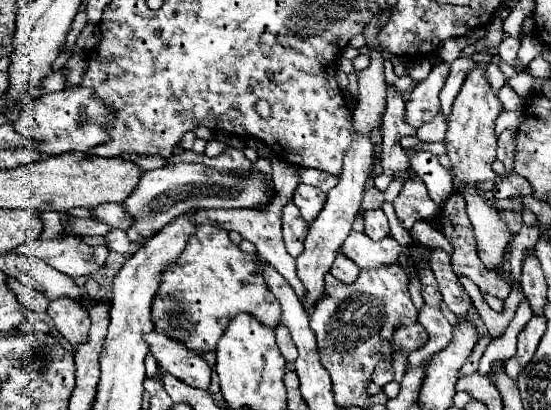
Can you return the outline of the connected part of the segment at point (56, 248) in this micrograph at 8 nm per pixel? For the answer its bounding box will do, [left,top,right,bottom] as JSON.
[17,232,109,276]

